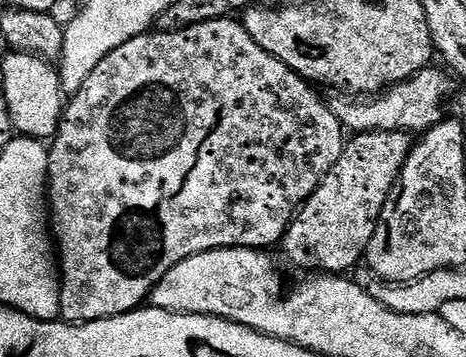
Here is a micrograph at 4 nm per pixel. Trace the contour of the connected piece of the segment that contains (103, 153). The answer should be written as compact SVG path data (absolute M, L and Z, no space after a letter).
M234 17L193 24L193 28L177 32L148 32L109 52L109 56L89 72L89 80L81 84L77 93L70 95L59 130L49 146L47 200L49 225L61 267L59 318L64 322L82 324L140 309L169 268L201 252L227 250L231 246L258 251L271 248L267 246L278 247L299 209L307 203L309 196L313 196L313 192L317 192L321 180L329 176L329 168L341 160L345 145L343 125L318 93L322 94L307 79L281 64L277 56L269 56L269 52L265 52L249 32L245 32L242 21Z

